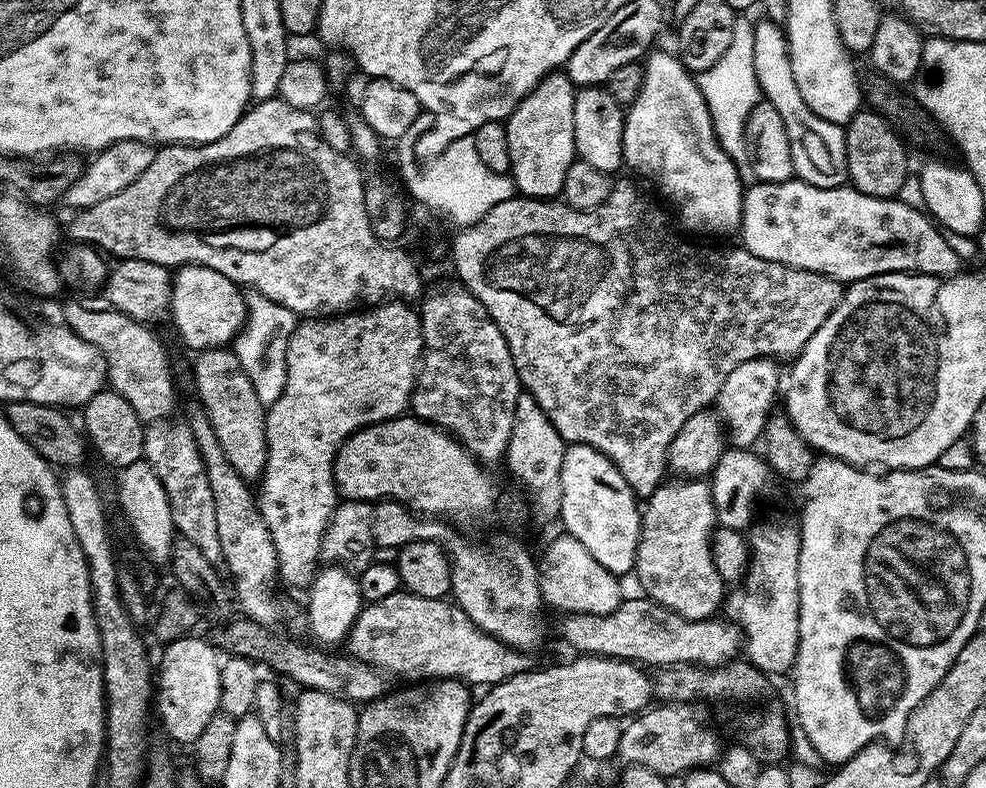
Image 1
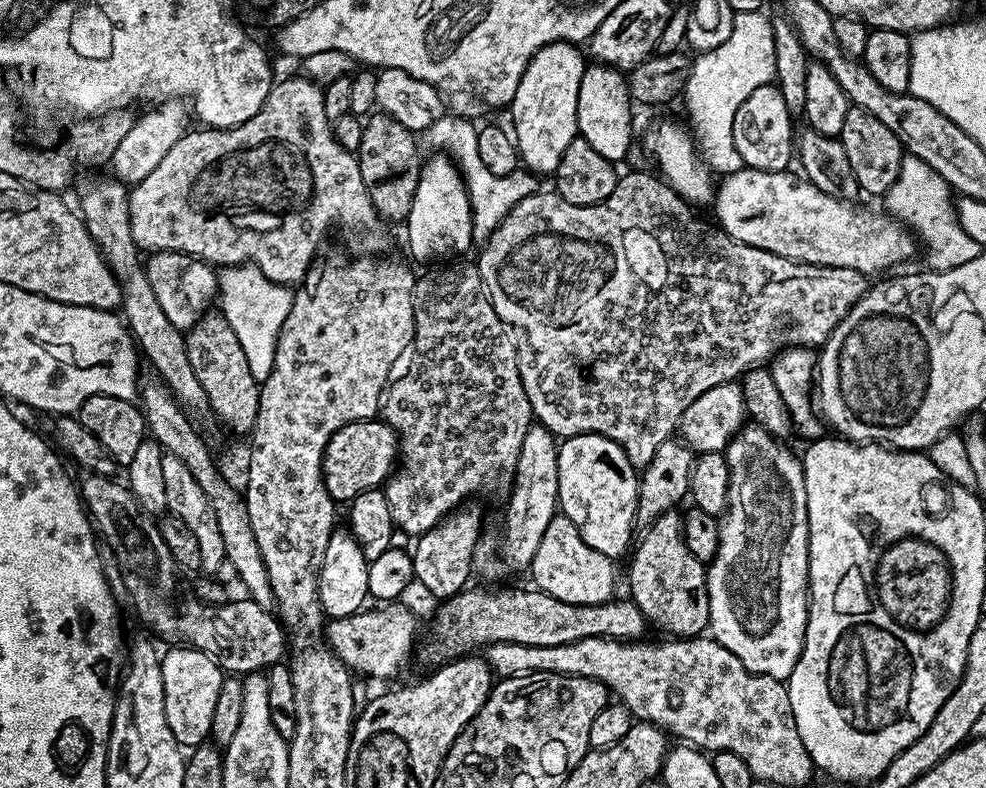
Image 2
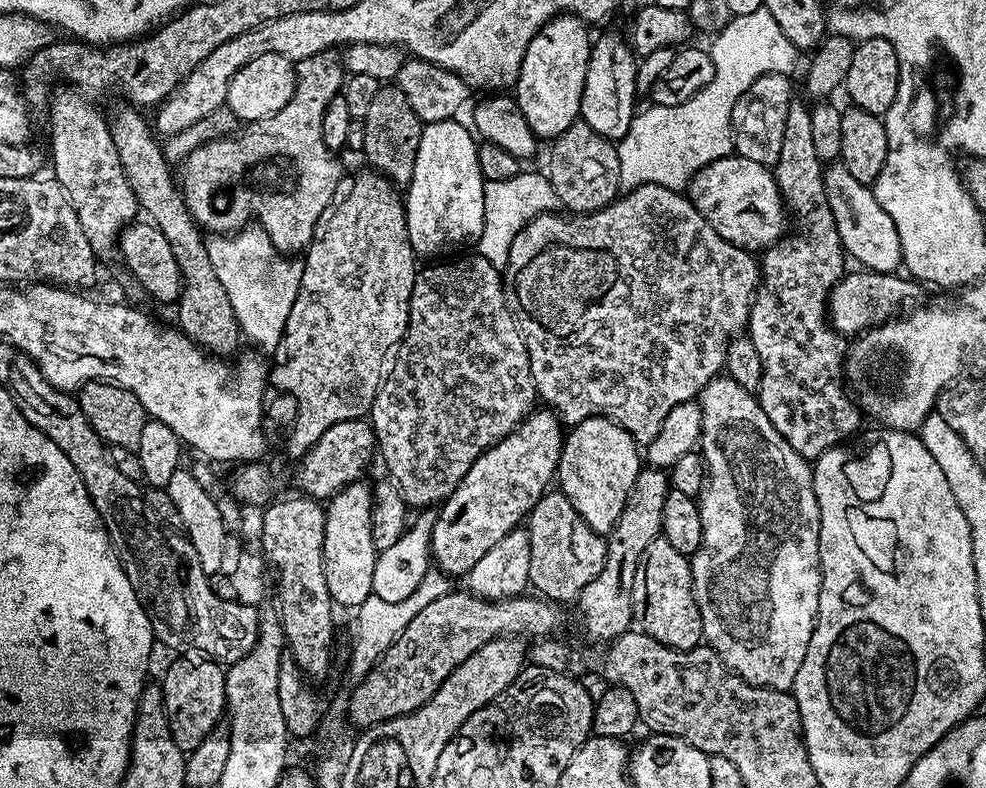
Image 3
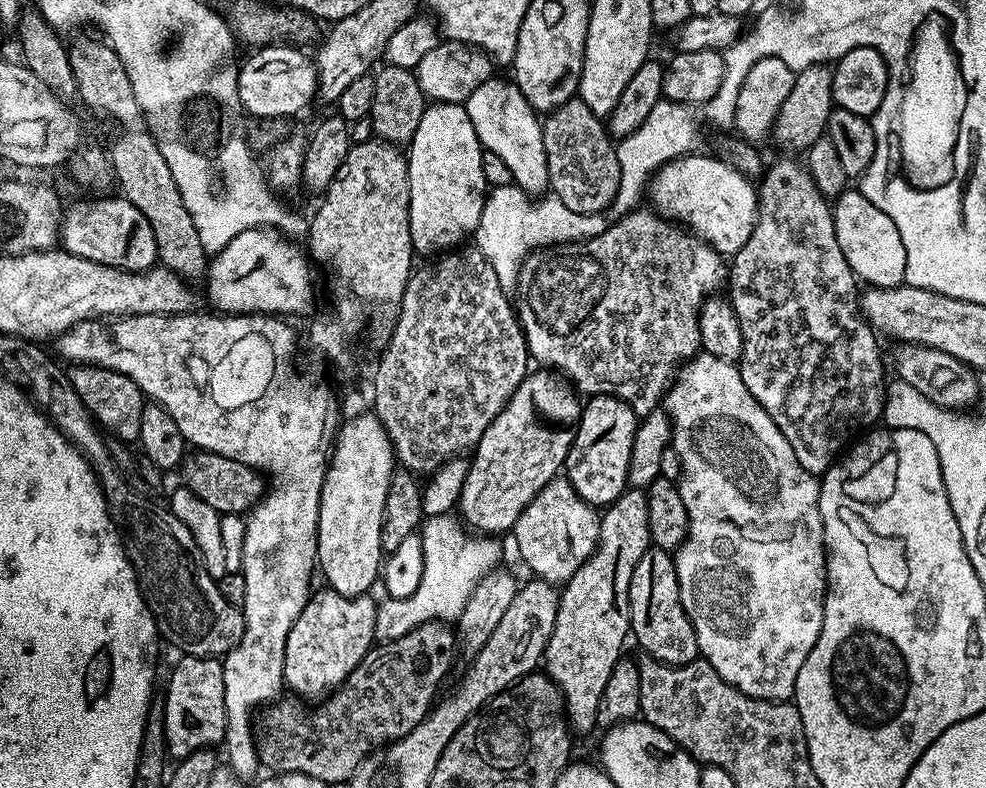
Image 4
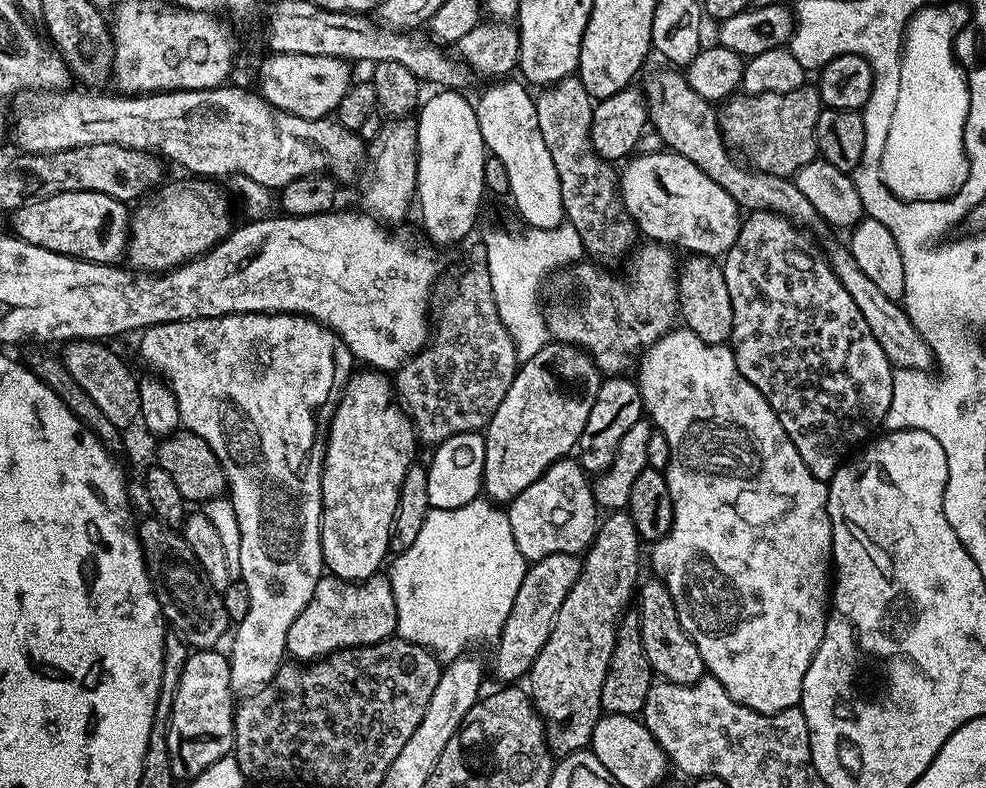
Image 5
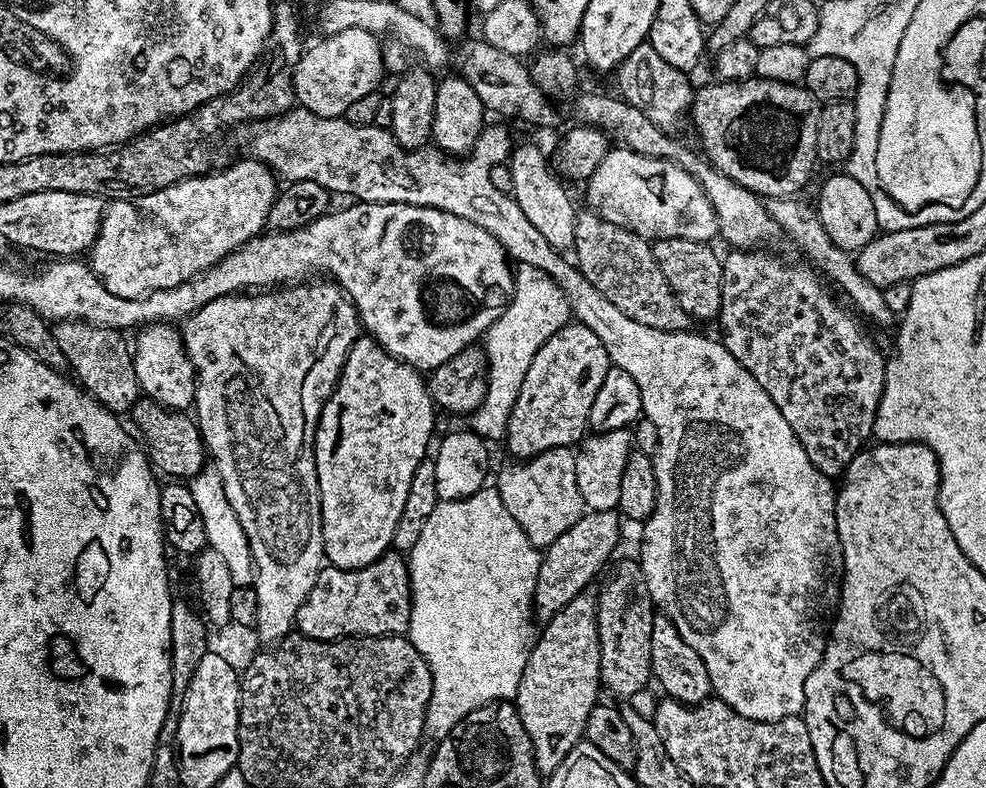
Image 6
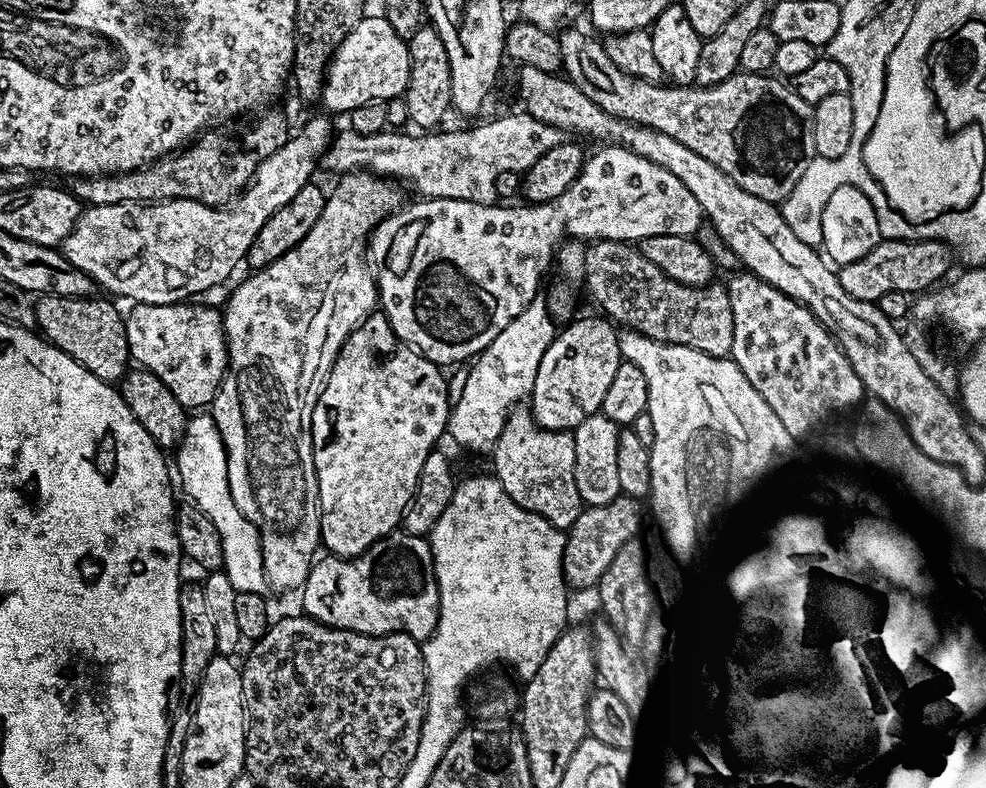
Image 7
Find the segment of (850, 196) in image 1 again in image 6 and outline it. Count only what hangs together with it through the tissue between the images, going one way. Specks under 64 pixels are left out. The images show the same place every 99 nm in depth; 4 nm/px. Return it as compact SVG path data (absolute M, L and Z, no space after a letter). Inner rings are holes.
M623 146L613 147L598 162L598 170L586 182L587 207L598 213L606 222L622 226L644 240L653 242L664 238L686 238L712 242L717 239L720 227L710 206L710 198L702 186L686 170L671 160L643 156Z

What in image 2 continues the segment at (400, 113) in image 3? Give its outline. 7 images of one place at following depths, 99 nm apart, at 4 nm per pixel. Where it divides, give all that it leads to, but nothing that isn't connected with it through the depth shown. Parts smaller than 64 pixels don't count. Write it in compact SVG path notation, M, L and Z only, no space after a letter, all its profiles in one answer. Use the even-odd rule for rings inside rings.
M383 114L367 117L362 130L362 146L358 153L362 182L370 194L370 202L376 207L381 221L407 221L410 206L414 206L414 190L420 181L420 148L416 145L417 133L411 132L400 122Z

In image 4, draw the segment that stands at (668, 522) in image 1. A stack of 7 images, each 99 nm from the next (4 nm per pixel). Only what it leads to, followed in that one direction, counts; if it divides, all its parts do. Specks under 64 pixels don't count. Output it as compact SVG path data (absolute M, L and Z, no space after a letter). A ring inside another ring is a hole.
M649 547L642 554L638 566L634 566L634 578L630 578L630 614L631 635L634 640L636 636L645 657L670 666L682 666L700 656L694 626L682 606L673 553Z

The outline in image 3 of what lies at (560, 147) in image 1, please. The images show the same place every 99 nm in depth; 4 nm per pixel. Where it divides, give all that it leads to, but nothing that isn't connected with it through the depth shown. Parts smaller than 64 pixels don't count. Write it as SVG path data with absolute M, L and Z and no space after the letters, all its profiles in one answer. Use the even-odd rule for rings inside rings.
M553 16L526 46L522 70L514 85L514 99L530 130L541 141L560 136L579 117L586 70L592 57L593 41L590 36L588 40L588 28L578 16Z

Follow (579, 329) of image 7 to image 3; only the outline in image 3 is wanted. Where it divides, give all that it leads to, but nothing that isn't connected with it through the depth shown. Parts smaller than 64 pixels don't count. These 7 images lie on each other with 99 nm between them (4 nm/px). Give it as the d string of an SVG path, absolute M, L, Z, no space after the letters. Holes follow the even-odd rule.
M551 410L543 411L529 412L511 434L484 451L470 466L470 470L466 470L466 478L462 478L462 482L458 482L447 500L439 505L432 531L432 558L435 567L445 576L467 577L474 562L481 560L495 544L502 542L506 534L521 527L527 521L533 506L549 491L551 484L548 483L553 483L556 468L560 465L560 452L564 449L566 432L557 413Z

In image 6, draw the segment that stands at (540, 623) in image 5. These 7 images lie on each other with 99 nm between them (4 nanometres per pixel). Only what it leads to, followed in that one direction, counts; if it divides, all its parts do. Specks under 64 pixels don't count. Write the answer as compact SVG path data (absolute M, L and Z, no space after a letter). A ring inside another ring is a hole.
M588 510L578 518L578 522L574 522L574 526L570 526L570 530L566 530L566 534L543 549L534 597L534 612L537 617L551 618L558 610L562 610L562 606L566 606L566 602L585 591L589 587L588 583L600 571L605 571L606 565L613 559L612 551L620 540L620 524L622 525L622 517L619 511Z

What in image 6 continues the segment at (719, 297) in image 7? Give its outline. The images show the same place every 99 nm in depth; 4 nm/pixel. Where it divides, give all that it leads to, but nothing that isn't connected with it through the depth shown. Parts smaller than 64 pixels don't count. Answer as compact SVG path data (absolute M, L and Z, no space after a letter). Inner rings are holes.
M591 210L577 211L574 236L576 267L586 282L590 282L594 290L606 294L606 298L614 302L622 314L654 330L682 332L691 329L692 319L681 307L664 277L649 241L622 226L614 226L614 222L606 222L606 218Z

